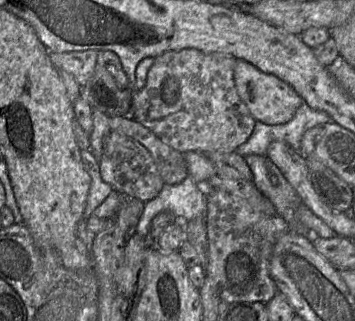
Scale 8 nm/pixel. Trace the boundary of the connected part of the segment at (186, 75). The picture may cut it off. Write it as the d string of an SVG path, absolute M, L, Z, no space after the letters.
M193 48L167 51L155 58L146 85L133 94L131 117L150 129L173 149L186 153L235 152L252 135L256 120L238 95L234 71L236 59L220 53L205 53Z

